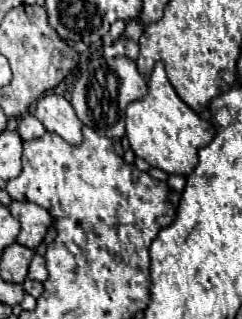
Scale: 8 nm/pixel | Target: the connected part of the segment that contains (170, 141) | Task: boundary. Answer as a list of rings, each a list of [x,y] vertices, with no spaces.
[[[155,63],[155,71],[149,77],[149,91],[141,101],[135,101],[127,107],[127,139],[129,145],[133,149],[133,153],[141,159],[145,159],[151,167],[157,167],[169,175],[183,175],[187,177],[193,167],[197,165],[197,151],[205,145],[211,143],[211,139],[215,137],[215,127],[211,123],[207,123],[205,119],[201,119],[187,103],[183,103],[179,99],[179,95],[175,93],[173,85],[169,83],[167,75],[165,75],[165,67],[163,63]]]

